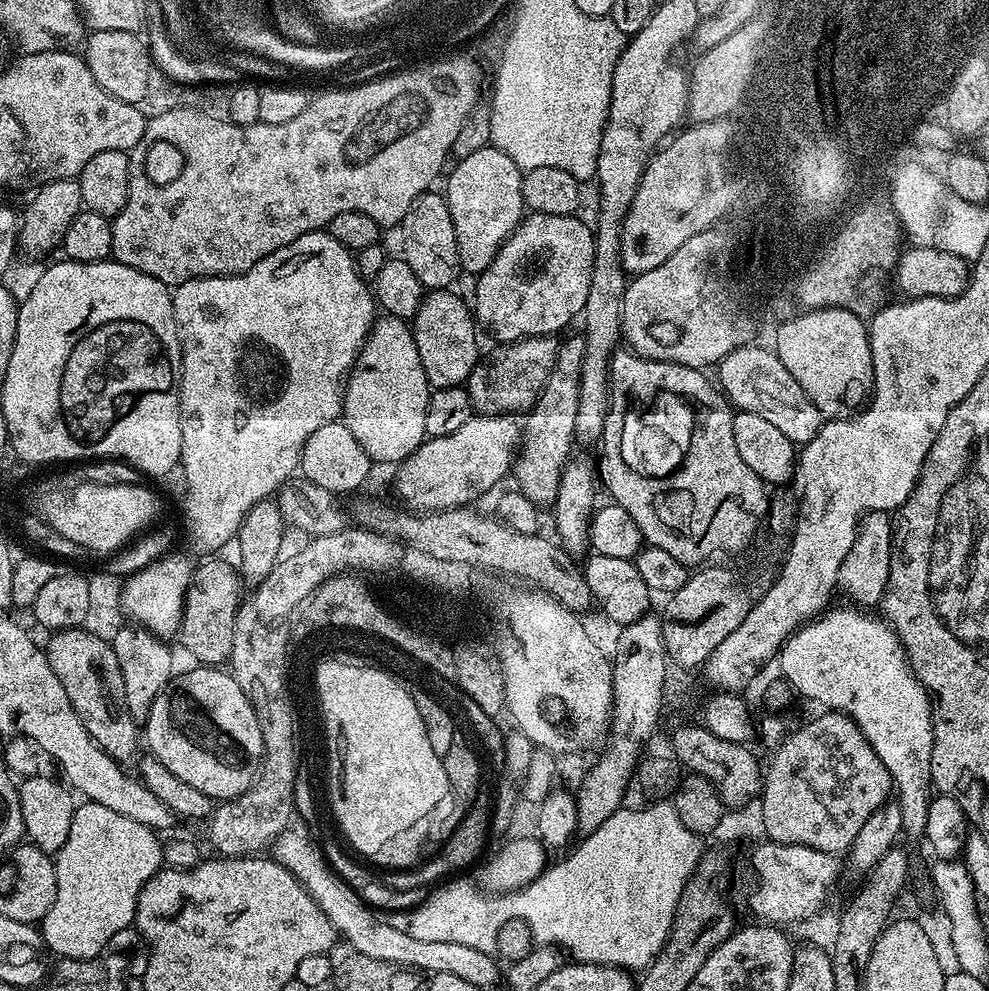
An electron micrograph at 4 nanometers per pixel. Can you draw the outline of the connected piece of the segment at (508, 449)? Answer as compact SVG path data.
M474 414L454 434L449 436L433 436L425 439L420 449L404 459L404 463L395 469L396 492L409 504L416 514L444 512L448 508L459 508L471 505L472 500L484 496L500 479L511 473L513 463L518 455L522 439L522 424L515 415L482 416Z

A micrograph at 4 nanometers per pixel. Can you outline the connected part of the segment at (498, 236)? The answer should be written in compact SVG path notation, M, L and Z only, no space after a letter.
M489 146L474 150L474 154L470 154L470 158L457 160L455 170L447 173L446 179L448 179L446 199L456 235L459 267L464 272L465 270L472 272L471 274L482 273L496 257L500 245L519 226L526 215L521 188L522 169L514 162L514 158L510 158L495 146Z

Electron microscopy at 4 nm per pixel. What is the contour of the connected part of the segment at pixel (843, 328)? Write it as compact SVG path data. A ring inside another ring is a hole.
M832 307L805 312L803 315L793 315L786 320L788 321L776 332L774 351L783 365L798 380L798 384L808 395L809 402L817 407L824 418L847 418L859 413L865 407L874 387L868 324L850 309Z

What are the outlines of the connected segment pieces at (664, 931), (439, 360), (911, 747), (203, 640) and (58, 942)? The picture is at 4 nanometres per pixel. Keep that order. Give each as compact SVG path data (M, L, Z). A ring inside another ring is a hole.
M663 798L657 799L648 805L650 805L649 808L628 808L629 806L621 806L614 814L610 814L610 818L606 818L606 822L602 822L602 826L598 826L592 832L587 833L583 837L584 841L580 845L577 843L567 853L569 856L561 864L556 864L553 868L552 865L545 867L538 878L534 878L528 884L515 890L504 890L497 894L495 891L485 890L480 886L475 888L468 880L454 880L458 878L452 878L447 882L441 883L439 886L433 887L424 896L423 900L413 905L412 908L405 908L403 911L393 911L387 917L387 922L390 926L398 926L398 930L402 930L402 934L410 934L411 937L425 942L459 942L461 946L474 946L474 950L482 950L483 952L492 954L497 951L499 931L502 930L503 926L512 919L521 919L532 931L533 941L537 945L555 946L565 953L568 951L572 955L569 957L573 961L581 964L605 964L606 966L623 968L633 974L639 973L641 970L649 968L656 961L658 953L663 950L664 943L668 941L669 932L673 926L673 918L677 912L678 902L681 900L682 890L685 889L689 878L699 868L700 861L706 855L706 849L704 849L705 841L694 830L686 830L686 826L682 826L682 818L678 818L675 803Z
M452 290L429 291L412 317L410 327L429 385L433 389L461 387L482 356L480 344L476 341L478 325L469 305L467 308Z
M848 606L852 608L834 608L829 607L827 611L816 617L814 620L808 621L807 624L797 628L792 636L788 637L778 653L778 661L780 660L779 674L791 687L793 693L801 692L808 700L813 700L816 704L824 704L825 709L834 712L843 712L859 726L862 734L866 738L866 742L870 742L870 746L874 750L874 754L878 754L878 758L882 758L882 766L886 766L888 773L892 775L895 795L898 797L898 803L902 810L902 826L904 827L903 835L923 837L924 827L926 826L926 810L930 810L930 802L934 795L932 787L932 751L934 750L934 730L932 729L932 702L928 695L928 689L921 684L920 679L912 673L912 668L908 664L908 657L904 654L904 648L900 644L899 638L896 637L895 630L887 620L879 615L871 616L871 611L861 610L856 606Z
M208 558L205 564L195 565L192 581L184 599L184 613L178 633L178 641L200 666L224 666L228 664L230 650L234 646L234 622L242 603L240 588L242 577L235 563L227 564L220 558Z
M84 802L77 807L70 822L70 838L66 838L62 850L54 856L54 906L50 906L42 921L44 946L53 957L65 960L94 958L111 945L118 930L133 927L138 894L142 886L146 886L146 882L150 882L153 874L159 872L164 864L162 840L156 836L159 835L153 829L142 826L142 822L134 822L134 818L126 818L126 814L118 814L107 806Z

